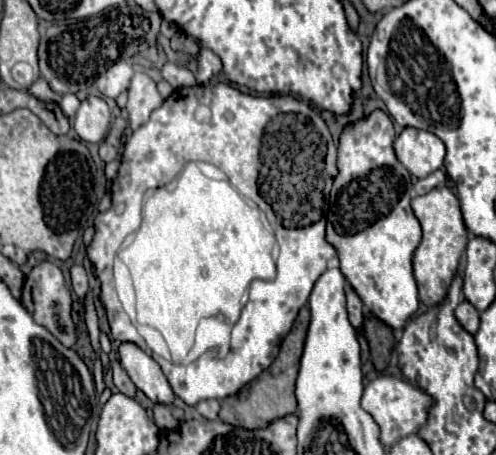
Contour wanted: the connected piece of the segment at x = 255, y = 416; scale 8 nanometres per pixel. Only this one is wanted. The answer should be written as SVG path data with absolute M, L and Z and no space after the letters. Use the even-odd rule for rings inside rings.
M305 305L299 311L299 317L297 317L291 333L283 339L281 351L277 355L277 359L271 363L271 367L265 369L243 393L239 393L235 397L227 397L223 401L221 413L219 413L219 419L223 423L237 425L237 427L243 427L243 429L265 429L271 421L275 421L279 417L285 417L285 415L293 415L297 411L295 377L297 377L297 371L299 371L299 359L301 359L301 353L303 353L307 327L309 327L309 307Z

